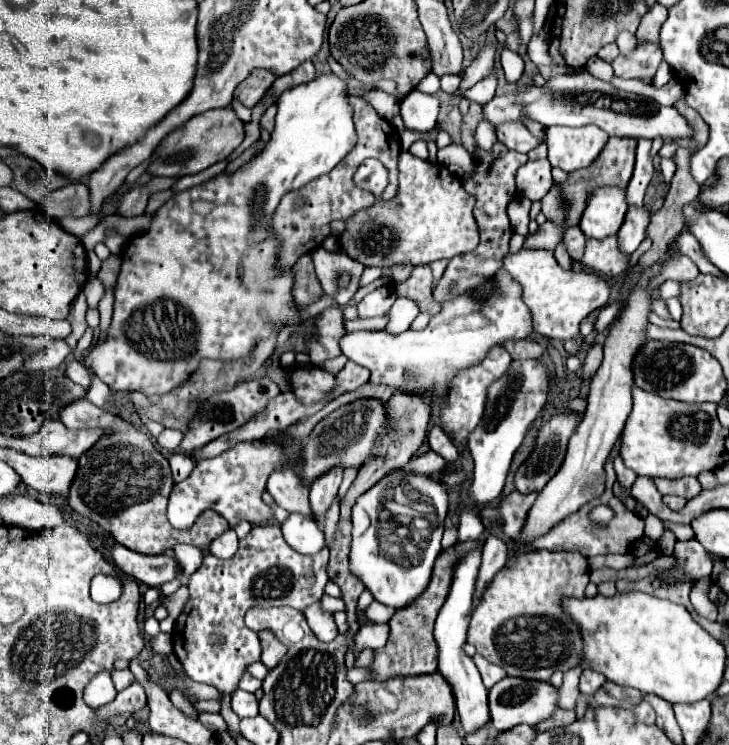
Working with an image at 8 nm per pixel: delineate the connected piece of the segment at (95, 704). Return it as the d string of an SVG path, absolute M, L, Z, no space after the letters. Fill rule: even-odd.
M100 672L92 678L92 682L84 690L84 702L90 708L100 708L116 698L116 688L108 672Z

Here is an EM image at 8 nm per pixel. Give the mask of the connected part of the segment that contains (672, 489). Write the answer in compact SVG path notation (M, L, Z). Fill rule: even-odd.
M684 476L684 478L676 478L676 480L654 478L654 484L660 494L674 494L674 496L682 496L686 500L692 500L696 494L702 492L702 486L700 486L698 478L694 478L694 476Z

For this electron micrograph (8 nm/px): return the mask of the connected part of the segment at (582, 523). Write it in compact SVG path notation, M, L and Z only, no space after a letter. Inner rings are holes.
M606 462L606 492L596 498L594 502L588 502L586 506L582 506L576 514L566 516L558 526L554 526L548 534L536 538L530 546L534 548L546 548L546 550L578 550L580 554L594 556L594 554L624 554L628 552L628 548L642 538L644 534L644 520L640 516L636 516L634 512L630 512L628 508L624 508L624 504L612 494L612 484L616 482L616 472L612 468L612 462ZM598 504L606 504L614 510L614 518L608 526L592 526L592 520L588 518L590 510ZM626 510L626 512L624 512Z

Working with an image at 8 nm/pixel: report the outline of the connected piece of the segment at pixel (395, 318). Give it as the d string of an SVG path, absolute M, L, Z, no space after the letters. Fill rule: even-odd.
M398 298L396 304L390 308L388 316L390 316L390 322L388 322L388 332L390 334L400 334L404 330L410 328L412 320L418 316L418 306L414 306L412 300L408 298Z

